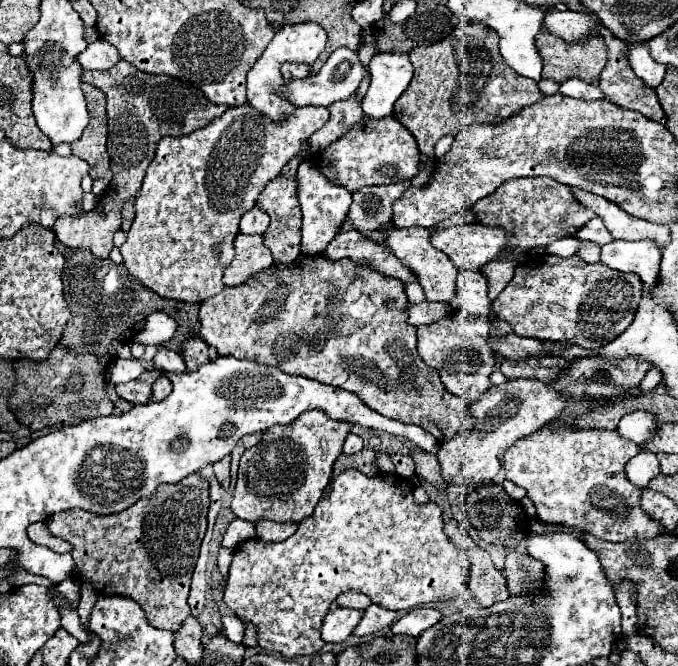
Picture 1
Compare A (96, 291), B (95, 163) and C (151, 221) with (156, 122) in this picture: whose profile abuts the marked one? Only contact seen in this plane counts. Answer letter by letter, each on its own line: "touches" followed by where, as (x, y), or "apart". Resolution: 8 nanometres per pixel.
A: touches (82, 247)
B: touches (99, 89)
C: touches (174, 135)

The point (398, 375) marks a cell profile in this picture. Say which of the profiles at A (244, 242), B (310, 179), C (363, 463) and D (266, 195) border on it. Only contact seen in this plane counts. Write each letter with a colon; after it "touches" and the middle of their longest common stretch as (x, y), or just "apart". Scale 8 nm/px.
A: touches (249, 276)
B: touches (312, 254)
C: apart
D: touches (285, 262)

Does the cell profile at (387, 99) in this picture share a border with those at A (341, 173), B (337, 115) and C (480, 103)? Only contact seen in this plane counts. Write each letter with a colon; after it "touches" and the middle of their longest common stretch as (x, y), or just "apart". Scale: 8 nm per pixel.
A: touches (377, 117)
B: touches (361, 108)
C: touches (407, 86)

